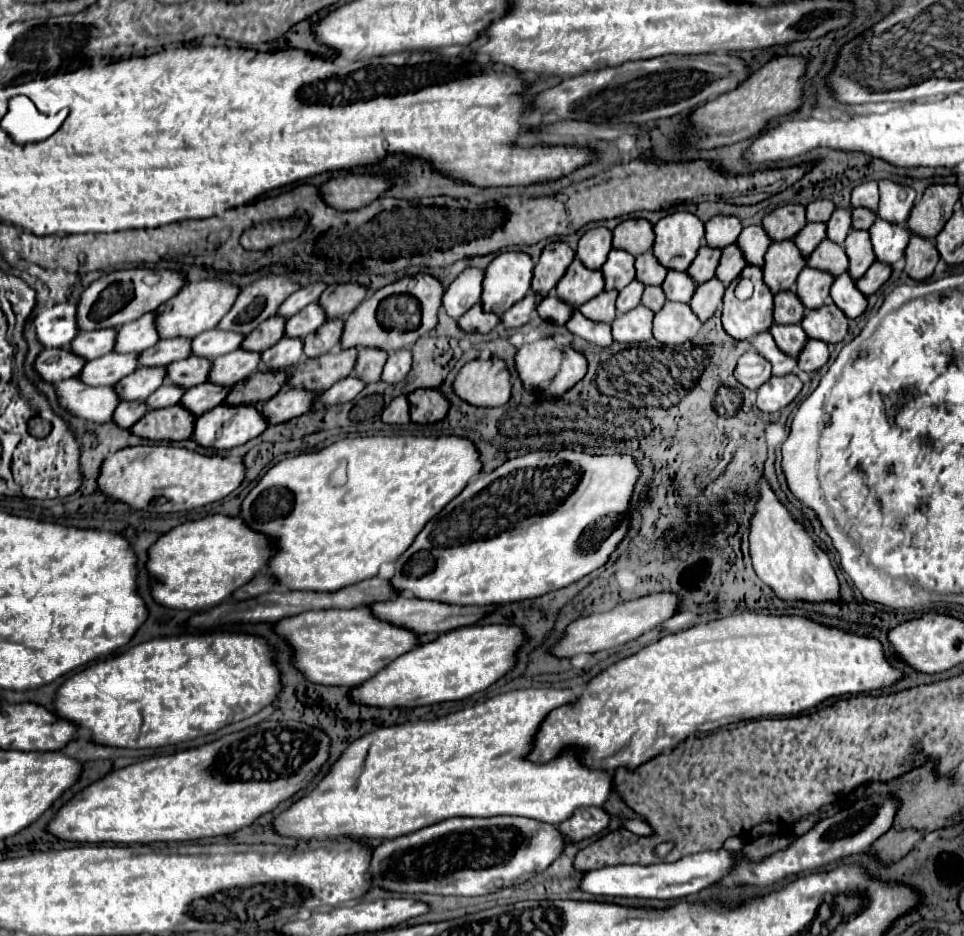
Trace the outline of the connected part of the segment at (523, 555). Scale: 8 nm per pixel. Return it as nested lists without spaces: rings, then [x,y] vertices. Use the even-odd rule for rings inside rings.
[[[550,450],[550,456],[546,452],[530,452],[508,460],[490,474],[482,474],[472,480],[454,500],[442,508],[434,520],[422,528],[414,544],[396,560],[396,570],[390,578],[390,584],[398,594],[410,592],[420,600],[464,606],[512,604],[560,590],[604,566],[618,542],[626,536],[628,526],[622,522],[622,514],[628,508],[638,474],[640,468],[628,454],[592,456],[574,450]],[[612,516],[618,520],[608,530],[608,520]]]

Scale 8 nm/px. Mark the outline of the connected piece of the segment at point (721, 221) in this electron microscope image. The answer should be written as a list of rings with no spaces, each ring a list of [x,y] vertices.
[[[714,216],[706,222],[706,244],[710,248],[726,248],[736,242],[742,224],[734,216]]]

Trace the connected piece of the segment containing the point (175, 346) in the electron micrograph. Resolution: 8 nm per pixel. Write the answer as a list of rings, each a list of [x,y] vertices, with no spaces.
[[[160,340],[138,356],[138,366],[158,368],[190,356],[190,340]]]

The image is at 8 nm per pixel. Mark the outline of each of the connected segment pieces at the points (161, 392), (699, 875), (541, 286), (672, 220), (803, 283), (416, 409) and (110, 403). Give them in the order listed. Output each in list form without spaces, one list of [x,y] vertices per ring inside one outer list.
[[[164,382],[162,388],[158,388],[158,392],[154,392],[144,404],[148,406],[148,410],[158,410],[158,408],[176,404],[176,402],[182,398],[182,394],[184,394],[182,388],[174,388],[172,384]]]
[[[724,848],[718,852],[700,852],[694,856],[686,856],[674,864],[656,864],[656,866],[604,866],[592,872],[586,872],[580,882],[580,890],[594,896],[620,896],[620,898],[686,898],[690,894],[700,892],[702,888],[712,886],[722,878],[722,874],[730,872],[730,852]]]
[[[566,242],[548,244],[542,250],[540,260],[534,268],[532,290],[536,292],[536,296],[546,298],[550,294],[550,290],[556,288],[558,280],[564,276],[564,272],[568,270],[572,260],[574,260],[574,250]]]
[[[674,212],[654,226],[654,234],[656,260],[668,270],[684,272],[704,242],[704,224],[690,212]]]
[[[806,266],[796,280],[796,296],[808,310],[822,308],[828,302],[832,282],[834,282],[834,276],[826,276]]]
[[[422,390],[412,392],[408,396],[410,402],[410,418],[418,424],[434,424],[446,418],[450,402],[438,390]]]
[[[68,378],[58,382],[54,390],[56,390],[56,398],[60,398],[58,400],[60,408],[88,422],[96,422],[96,424],[110,422],[114,414],[114,406],[118,406],[118,400],[114,400],[114,392],[110,392],[110,386],[90,388],[76,378]]]

